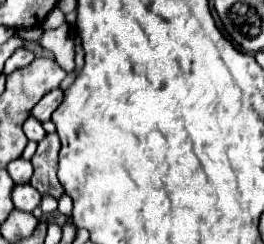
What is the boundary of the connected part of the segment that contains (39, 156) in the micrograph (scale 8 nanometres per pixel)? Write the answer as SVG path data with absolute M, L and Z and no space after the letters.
M56 133L46 135L40 143L38 149L32 157L32 165L34 165L34 175L30 179L30 183L34 185L34 189L38 189L40 193L50 193L58 199L58 195L64 193L58 177L56 177L56 163L58 163L58 151L60 151L60 139Z

